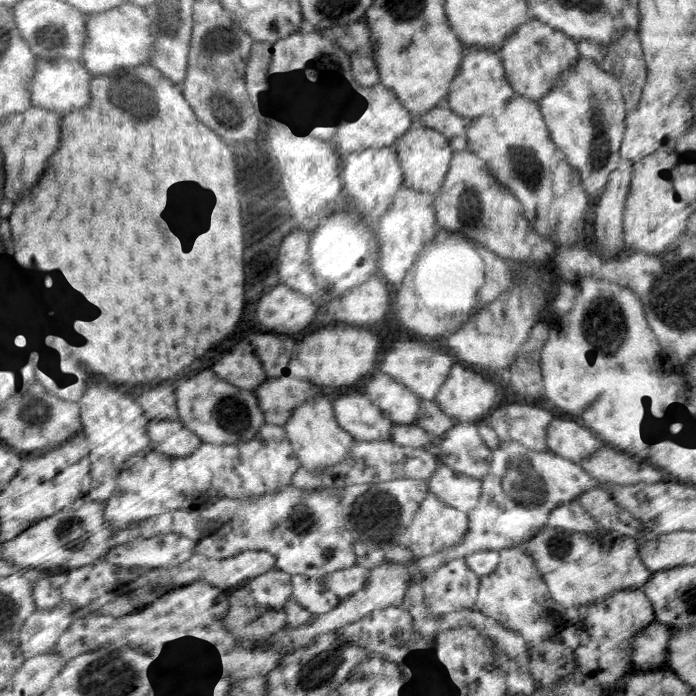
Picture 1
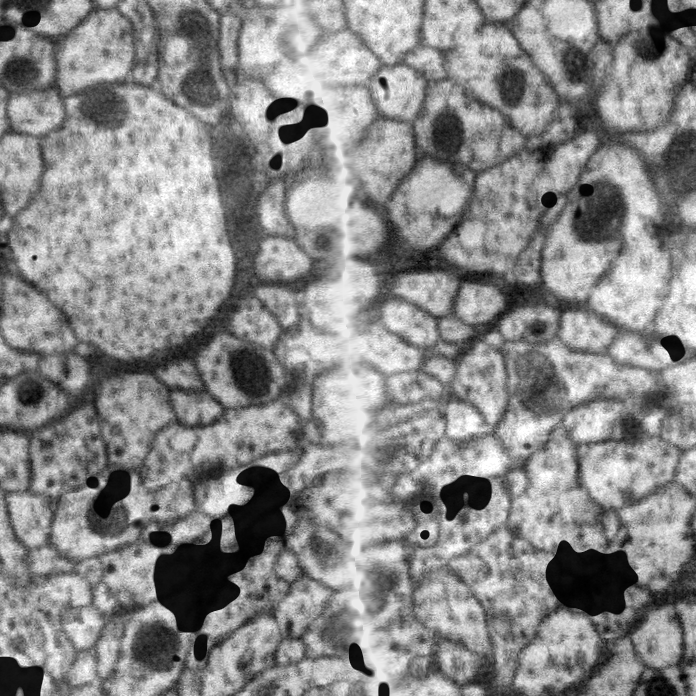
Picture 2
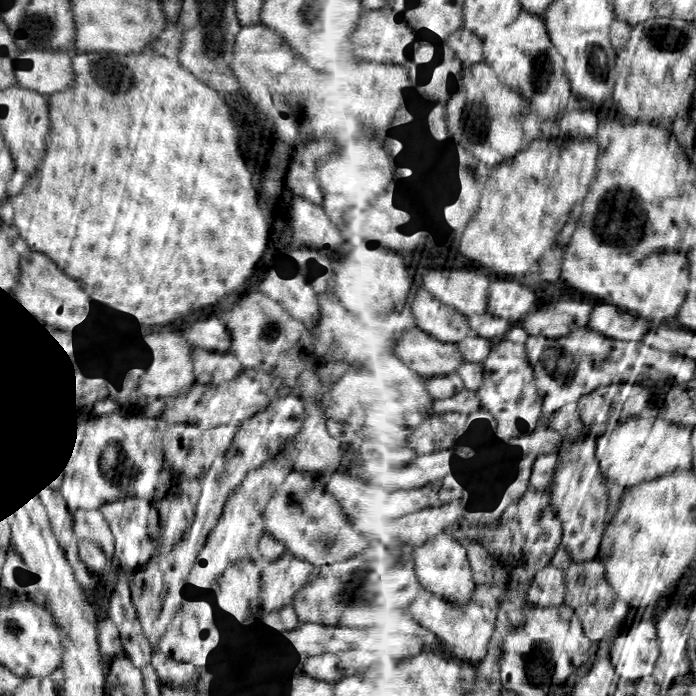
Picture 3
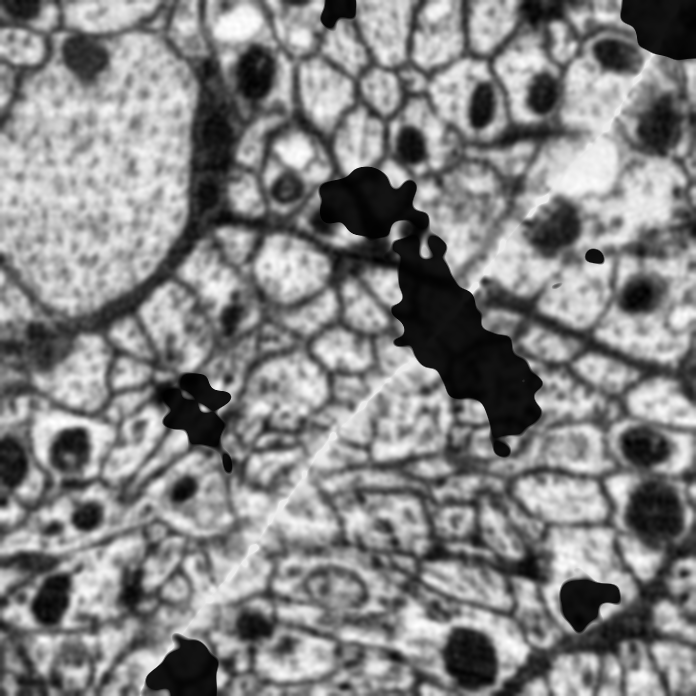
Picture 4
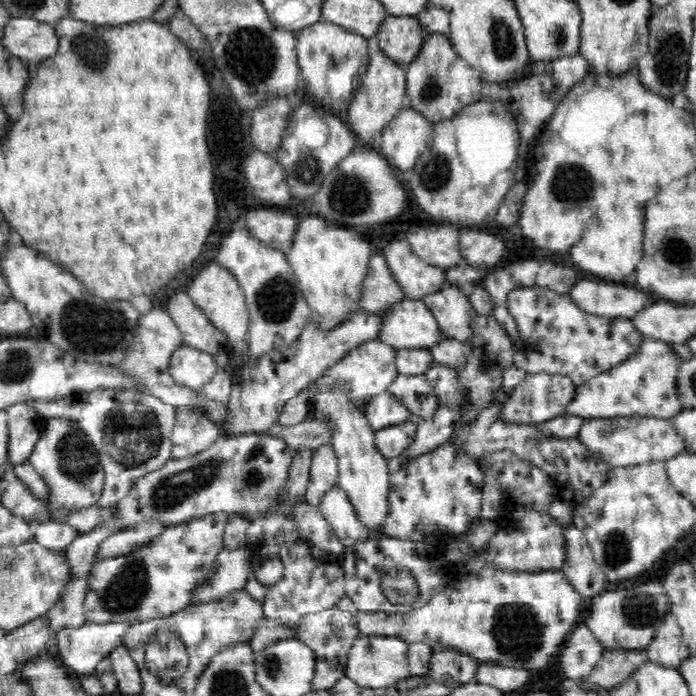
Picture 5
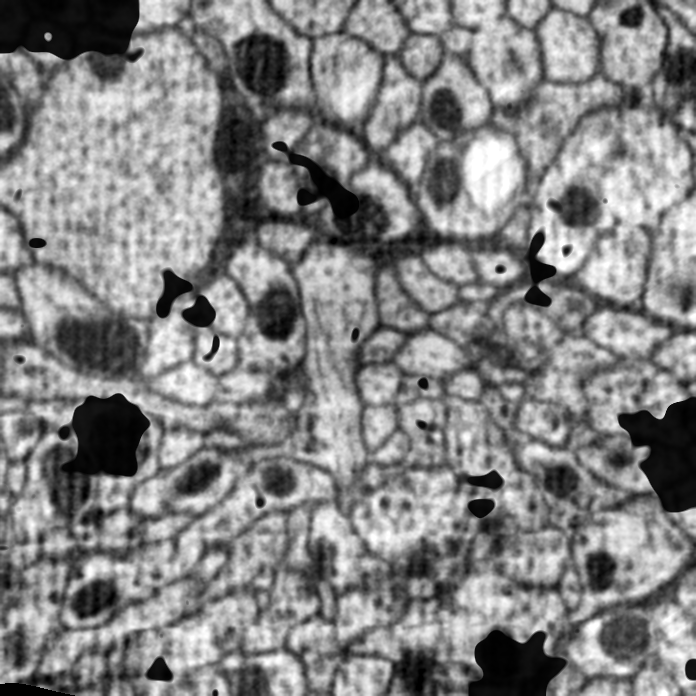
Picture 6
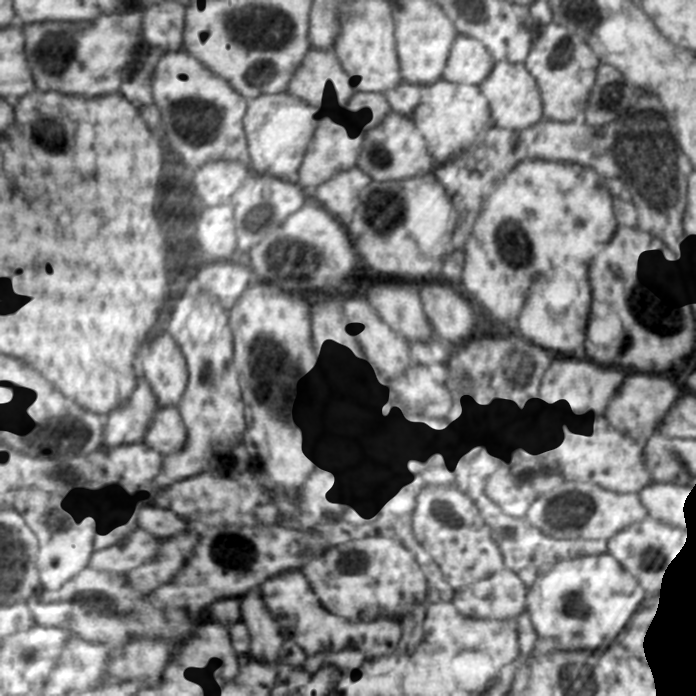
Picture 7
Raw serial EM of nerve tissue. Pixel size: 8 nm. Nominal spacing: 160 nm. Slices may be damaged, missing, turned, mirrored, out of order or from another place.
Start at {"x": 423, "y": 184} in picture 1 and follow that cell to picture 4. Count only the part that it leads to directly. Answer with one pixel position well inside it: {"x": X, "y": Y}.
{"x": 383, "y": 91}

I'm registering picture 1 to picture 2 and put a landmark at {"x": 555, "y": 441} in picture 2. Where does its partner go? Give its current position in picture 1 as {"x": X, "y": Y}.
{"x": 540, "y": 532}

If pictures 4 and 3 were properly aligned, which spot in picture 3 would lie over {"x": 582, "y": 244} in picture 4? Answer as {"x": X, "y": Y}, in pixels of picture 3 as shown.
{"x": 655, "y": 240}

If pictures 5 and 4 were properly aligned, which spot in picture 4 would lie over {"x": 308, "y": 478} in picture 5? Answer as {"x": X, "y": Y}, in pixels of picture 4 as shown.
{"x": 232, "y": 484}

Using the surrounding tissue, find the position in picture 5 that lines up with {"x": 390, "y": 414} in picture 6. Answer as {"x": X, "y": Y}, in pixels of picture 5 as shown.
{"x": 397, "y": 393}

